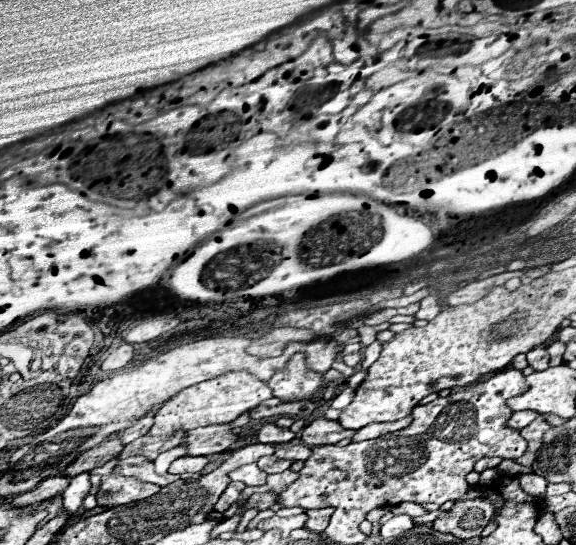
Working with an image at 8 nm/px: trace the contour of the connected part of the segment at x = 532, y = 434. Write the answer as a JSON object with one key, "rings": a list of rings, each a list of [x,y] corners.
{"rings":[[[541,415],[533,423],[529,423],[525,429],[521,429],[521,437],[527,441],[527,451],[519,459],[515,459],[519,465],[533,465],[533,461],[537,457],[537,451],[543,445],[541,437],[547,429],[549,429],[549,423],[545,423],[545,419]]]}

